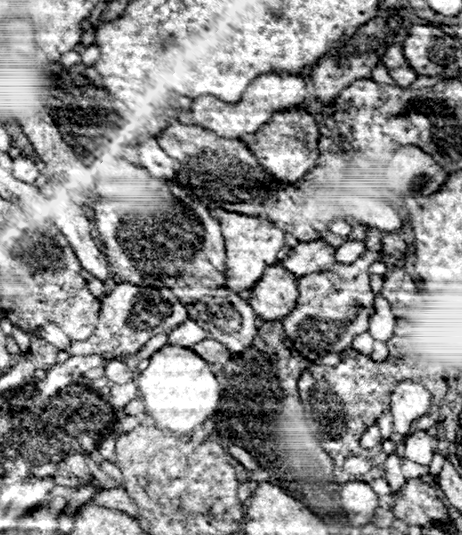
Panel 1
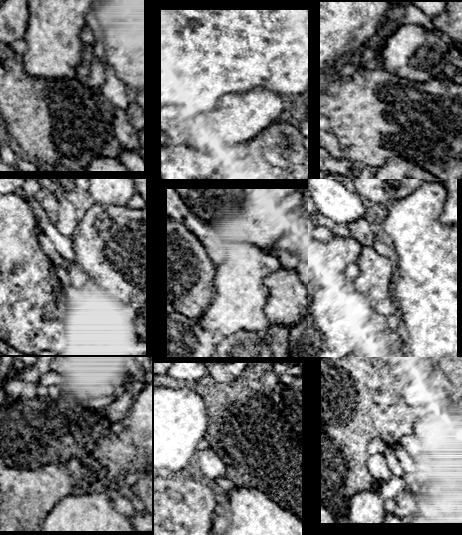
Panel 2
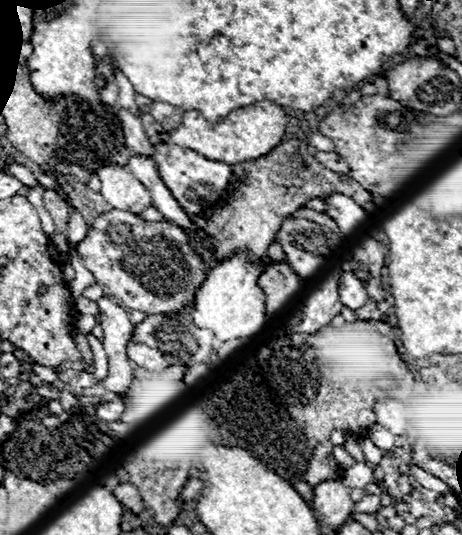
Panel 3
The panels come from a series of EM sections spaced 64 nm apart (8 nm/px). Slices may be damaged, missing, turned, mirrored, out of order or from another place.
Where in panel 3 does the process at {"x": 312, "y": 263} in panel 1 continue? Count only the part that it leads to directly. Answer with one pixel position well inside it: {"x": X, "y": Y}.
{"x": 312, "y": 250}

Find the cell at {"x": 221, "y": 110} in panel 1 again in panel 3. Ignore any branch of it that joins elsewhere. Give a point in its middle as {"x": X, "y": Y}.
{"x": 250, "y": 134}

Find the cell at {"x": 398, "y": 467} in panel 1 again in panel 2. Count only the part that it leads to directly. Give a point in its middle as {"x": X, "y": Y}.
{"x": 406, "y": 503}

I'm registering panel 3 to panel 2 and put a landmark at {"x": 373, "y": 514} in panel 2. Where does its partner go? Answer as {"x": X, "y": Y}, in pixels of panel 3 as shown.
{"x": 342, "y": 502}

